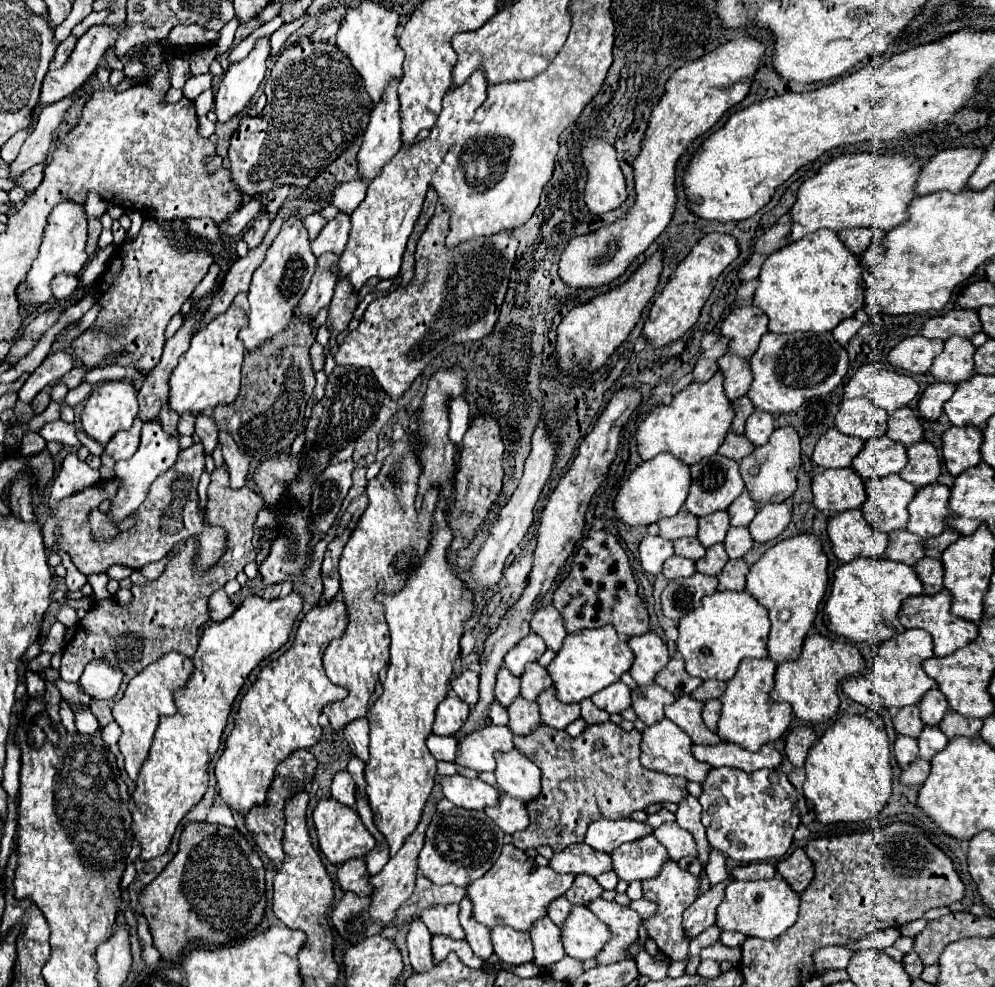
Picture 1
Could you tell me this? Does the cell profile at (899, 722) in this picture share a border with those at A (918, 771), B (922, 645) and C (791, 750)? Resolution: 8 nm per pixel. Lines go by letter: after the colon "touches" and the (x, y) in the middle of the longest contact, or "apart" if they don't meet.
A: apart
B: touches (906, 706)
C: apart

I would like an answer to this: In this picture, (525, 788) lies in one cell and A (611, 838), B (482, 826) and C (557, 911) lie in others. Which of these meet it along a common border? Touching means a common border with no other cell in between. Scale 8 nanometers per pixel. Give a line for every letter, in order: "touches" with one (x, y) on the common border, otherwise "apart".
A: apart
B: apart
C: apart

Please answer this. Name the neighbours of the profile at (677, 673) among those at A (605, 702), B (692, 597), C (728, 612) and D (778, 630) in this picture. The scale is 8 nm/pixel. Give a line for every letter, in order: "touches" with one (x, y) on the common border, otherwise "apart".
A: apart
B: apart
C: touches (686, 669)
D: apart

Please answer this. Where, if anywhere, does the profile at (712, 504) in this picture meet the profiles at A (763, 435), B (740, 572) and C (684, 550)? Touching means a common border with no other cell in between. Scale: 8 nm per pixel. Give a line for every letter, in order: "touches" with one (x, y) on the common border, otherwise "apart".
A: apart
B: apart
C: apart

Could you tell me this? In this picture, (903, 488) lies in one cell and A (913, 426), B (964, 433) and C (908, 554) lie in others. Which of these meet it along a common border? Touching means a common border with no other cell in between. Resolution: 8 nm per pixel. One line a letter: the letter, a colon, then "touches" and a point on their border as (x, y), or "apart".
A: apart
B: apart
C: touches (896, 529)

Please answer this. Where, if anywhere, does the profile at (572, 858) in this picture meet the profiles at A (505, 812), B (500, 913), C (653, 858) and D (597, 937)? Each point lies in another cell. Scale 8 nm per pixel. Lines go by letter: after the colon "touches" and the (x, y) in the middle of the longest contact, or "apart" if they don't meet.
A: apart
B: touches (561, 873)
C: touches (610, 861)
D: apart

